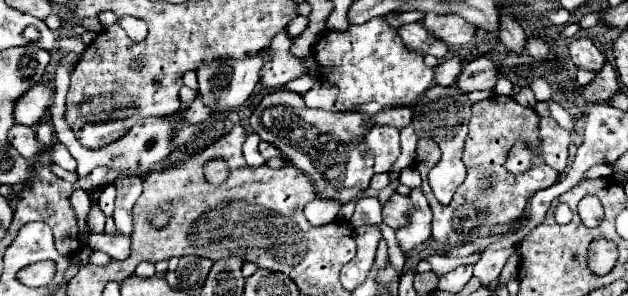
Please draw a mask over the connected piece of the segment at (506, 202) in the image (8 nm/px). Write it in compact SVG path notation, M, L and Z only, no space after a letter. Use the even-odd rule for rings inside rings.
M492 95L484 101L474 103L470 125L468 125L470 133L466 137L466 147L464 147L464 157L462 157L462 161L468 169L468 175L466 175L464 183L456 189L456 193L448 205L440 205L428 185L428 171L438 163L440 149L434 141L426 141L426 139L418 141L414 163L418 165L418 171L422 175L422 191L434 213L432 237L436 241L446 243L446 245L460 245L474 227L510 225L524 213L528 199L536 191L546 189L558 181L560 173L556 169L552 169L550 165L546 165L544 161L540 161L540 165L536 165L536 167L530 167L522 175L506 173L504 161L506 161L510 145L514 145L514 141L518 141L518 139L534 141L534 137L538 137L538 121L540 121L540 115L534 109L522 107L520 103L516 103L514 99L504 97L504 95Z

